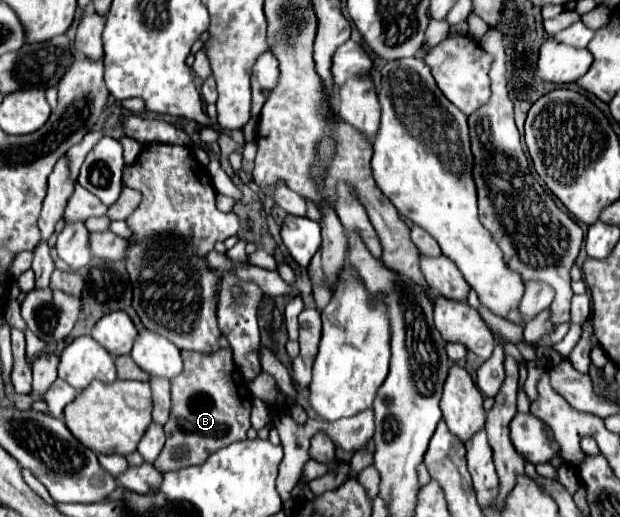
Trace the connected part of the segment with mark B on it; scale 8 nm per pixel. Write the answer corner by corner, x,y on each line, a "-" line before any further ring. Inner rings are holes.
231,348
227,350
217,350
217,352
209,352
209,354
201,354
201,352
181,352
183,356
183,372
173,378
171,382
171,416
169,422
165,424
165,448
161,450
159,458
155,460
155,468
159,472
171,472
171,470
181,470
193,464
201,464
207,456
211,456
213,452
233,444
233,442
241,442
247,438
247,430
251,428
249,416
251,416
251,392
247,388
247,382
243,378
243,374
237,370
235,362
233,362
233,352

